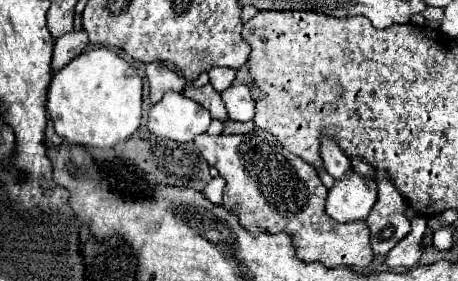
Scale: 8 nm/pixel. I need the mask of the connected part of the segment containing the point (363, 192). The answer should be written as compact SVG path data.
M346 171L342 179L336 179L328 189L326 213L334 221L362 221L368 217L376 203L376 183L356 171Z

